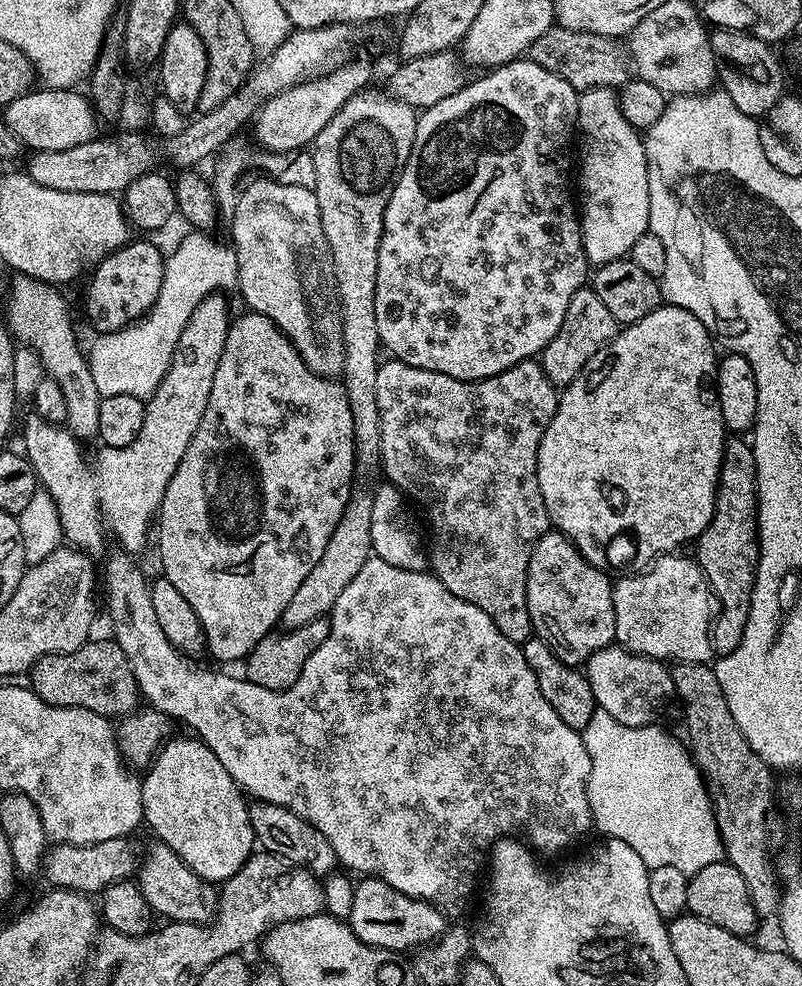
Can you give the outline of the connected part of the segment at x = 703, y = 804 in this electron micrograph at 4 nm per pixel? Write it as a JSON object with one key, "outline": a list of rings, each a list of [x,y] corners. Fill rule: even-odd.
{"outline":[[[597,711],[590,718],[590,722],[582,730],[584,745],[586,746],[586,754],[590,754],[590,774],[588,775],[588,802],[592,811],[592,823],[595,831],[600,831],[609,840],[621,840],[626,842],[626,846],[630,846],[630,850],[634,850],[634,854],[638,854],[638,858],[642,858],[644,865],[650,870],[658,866],[670,866],[674,870],[685,874],[691,874],[702,870],[704,866],[719,863],[724,856],[724,844],[721,842],[720,831],[717,828],[716,815],[712,810],[712,803],[709,801],[707,784],[703,781],[703,776],[696,768],[696,763],[692,760],[691,751],[683,743],[680,744],[668,732],[663,732],[657,726],[649,726],[647,728],[631,728],[630,726],[622,726],[614,718],[610,718],[610,714]]]}

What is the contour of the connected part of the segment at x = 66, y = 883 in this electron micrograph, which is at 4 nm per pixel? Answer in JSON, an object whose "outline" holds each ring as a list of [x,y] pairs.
{"outline":[[[119,836],[110,838],[110,842],[98,842],[97,844],[58,844],[53,843],[47,849],[42,865],[42,876],[49,880],[52,888],[65,888],[71,892],[83,892],[85,894],[99,894],[105,888],[110,887],[119,880],[132,880],[138,872],[138,848],[132,845],[131,839]]]}

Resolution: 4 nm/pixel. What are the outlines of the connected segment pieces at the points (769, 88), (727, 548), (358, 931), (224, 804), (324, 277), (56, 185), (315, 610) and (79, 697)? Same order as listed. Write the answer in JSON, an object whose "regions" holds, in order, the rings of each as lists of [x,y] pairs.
{"regions":[[[[716,30],[710,36],[712,53],[720,65],[718,68],[719,87],[732,99],[742,114],[757,118],[767,117],[770,110],[785,95],[784,72],[780,60],[775,56],[773,45],[750,35],[749,32]]],[[[732,438],[724,445],[724,457],[716,483],[714,514],[694,542],[694,559],[708,579],[718,611],[712,622],[712,650],[717,657],[734,651],[742,642],[750,618],[750,598],[754,590],[760,543],[756,541],[756,467],[751,443]]],[[[364,878],[359,882],[361,884],[357,883],[354,887],[354,906],[350,906],[346,923],[362,942],[389,954],[411,953],[444,935],[445,913],[435,905],[427,904],[424,900],[415,900],[413,896],[402,894],[394,890],[394,886],[375,878]]],[[[199,738],[191,739],[169,739],[143,773],[140,793],[144,824],[152,827],[156,835],[153,837],[159,843],[170,846],[170,850],[174,850],[174,854],[178,854],[178,858],[182,858],[182,862],[194,870],[194,874],[213,886],[219,886],[238,874],[240,867],[248,861],[254,851],[256,835],[250,826],[245,793],[232,781],[230,774],[226,774],[226,766],[214,758],[214,750],[207,748]]],[[[267,178],[268,180],[252,180],[248,185],[239,189],[234,214],[230,217],[232,224],[232,237],[230,243],[236,249],[236,261],[238,262],[238,274],[236,282],[238,293],[244,299],[244,308],[249,312],[257,312],[266,318],[270,318],[280,327],[280,331],[286,334],[286,338],[298,350],[298,354],[306,362],[311,372],[315,372],[321,378],[336,378],[344,370],[344,343],[342,342],[342,314],[340,313],[340,299],[336,289],[334,278],[334,262],[330,254],[330,246],[326,242],[326,234],[322,234],[322,214],[318,214],[318,198],[311,187],[303,188],[300,184],[283,184],[280,178]]],[[[120,132],[117,136],[97,138],[82,142],[82,146],[70,146],[70,150],[32,152],[27,157],[27,176],[38,186],[50,186],[50,190],[85,192],[86,194],[120,194],[138,178],[153,171],[156,152],[152,144],[140,132]]],[[[353,495],[348,501],[346,510],[342,510],[342,518],[338,518],[338,526],[334,526],[334,534],[330,534],[330,542],[326,542],[326,550],[322,550],[322,558],[314,562],[314,570],[306,574],[302,586],[294,598],[286,606],[286,610],[280,616],[280,624],[285,629],[301,628],[315,620],[323,620],[329,615],[342,595],[342,590],[350,586],[350,581],[362,566],[366,566],[368,557],[373,555],[372,539],[370,538],[370,510],[372,509],[371,495]]],[[[112,638],[96,639],[89,639],[87,644],[83,644],[70,654],[50,654],[36,661],[30,669],[30,677],[32,676],[30,687],[36,692],[38,698],[59,708],[85,708],[94,710],[94,714],[99,716],[123,718],[137,711],[142,700],[140,687],[136,685],[136,679],[130,670],[130,662],[126,662],[126,654],[122,654],[122,646],[118,646]]]]}

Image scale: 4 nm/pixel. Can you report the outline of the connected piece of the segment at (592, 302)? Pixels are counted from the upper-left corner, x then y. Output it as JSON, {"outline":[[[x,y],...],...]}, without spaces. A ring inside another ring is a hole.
{"outline":[[[591,287],[579,288],[570,302],[570,310],[566,310],[566,318],[562,318],[558,334],[554,334],[552,341],[544,348],[538,363],[543,368],[546,378],[555,384],[557,389],[563,390],[570,382],[574,382],[574,378],[584,369],[586,362],[590,362],[590,358],[594,358],[598,350],[602,350],[615,338],[617,331],[614,314],[606,310],[602,298],[598,298],[598,294],[593,292]]]}

